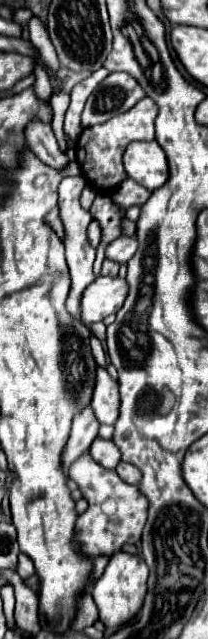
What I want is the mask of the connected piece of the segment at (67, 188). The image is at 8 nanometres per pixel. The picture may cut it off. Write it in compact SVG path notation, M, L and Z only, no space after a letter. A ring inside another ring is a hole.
M66 177L62 179L60 187L58 187L58 193L60 193L60 217L64 221L64 229L66 229L66 263L68 263L68 269L70 269L70 293L68 293L68 299L66 299L66 307L68 307L68 313L72 317L76 317L76 321L80 321L78 317L78 305L80 305L80 299L82 299L82 289L86 289L86 285L90 285L90 281L96 279L96 275L92 273L92 263L94 263L94 253L96 249L90 247L88 239L86 239L86 227L90 225L92 221L92 215L88 211L84 211L80 207L80 193L84 189L86 181L80 177Z

